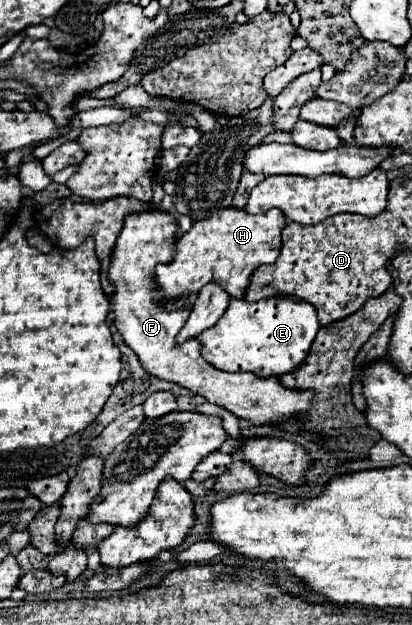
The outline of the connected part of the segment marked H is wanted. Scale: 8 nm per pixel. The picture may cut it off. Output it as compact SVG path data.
M236 207L218 209L208 219L194 223L176 239L172 263L156 267L156 285L162 289L158 301L174 301L184 291L198 293L210 281L220 283L230 297L244 297L254 267L274 263L280 255L280 231L284 225L286 217L280 209L250 215Z

